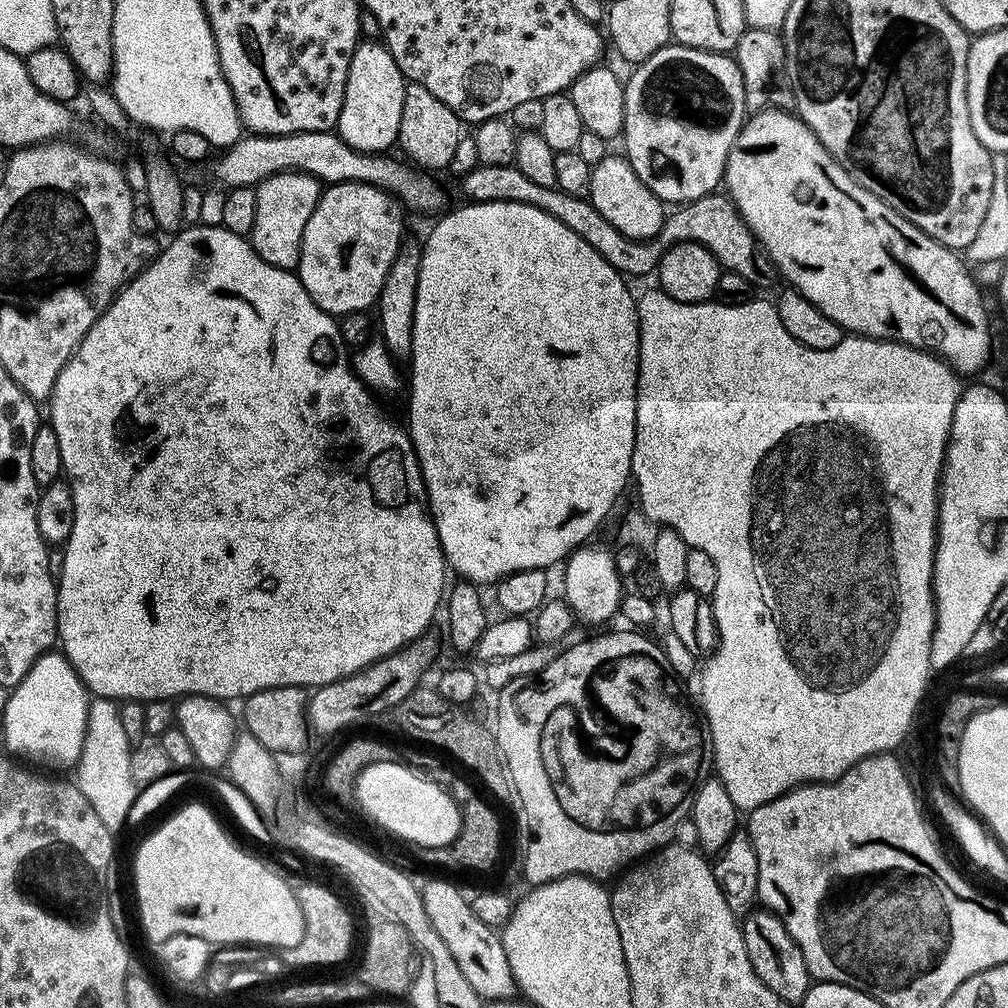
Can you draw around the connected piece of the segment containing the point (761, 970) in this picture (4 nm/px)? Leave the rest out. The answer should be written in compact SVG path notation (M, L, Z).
M753 910L743 918L742 931L746 954L750 958L750 966L754 966L754 974L758 974L764 985L774 990L774 994L778 994L778 998L782 998L790 1006L801 1004L814 981L808 974L802 950L798 950L794 938L790 938L786 926L782 926L782 922L770 911Z

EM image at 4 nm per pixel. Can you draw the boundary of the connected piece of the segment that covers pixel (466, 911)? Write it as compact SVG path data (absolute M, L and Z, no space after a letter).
M434 880L423 885L421 893L431 926L446 943L446 948L454 955L454 960L475 992L489 1002L511 999L518 989L506 958L503 937L474 914L469 899L465 899L454 885Z

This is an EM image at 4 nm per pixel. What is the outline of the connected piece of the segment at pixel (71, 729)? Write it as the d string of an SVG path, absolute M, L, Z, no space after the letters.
M50 650L40 656L38 662L30 668L26 678L19 683L19 686L11 689L7 702L2 706L2 712L4 712L2 716L2 732L4 742L9 749L6 750L9 753L17 751L30 760L50 766L70 765L71 767L77 763L85 742L87 716L90 713L90 707L88 707L90 694L83 677L74 668L75 665L65 659L63 653Z

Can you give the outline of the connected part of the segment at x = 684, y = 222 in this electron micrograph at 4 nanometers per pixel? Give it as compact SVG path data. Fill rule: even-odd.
M713 194L703 196L697 200L691 200L688 204L669 211L664 217L664 224L655 240L631 240L620 231L615 230L606 218L598 210L594 209L591 201L585 197L573 196L572 217L570 223L572 229L594 250L602 254L615 269L618 269L625 277L648 276L657 271L660 259L664 253L675 244L701 244L720 263L721 269L742 274L753 286L760 286L768 280L768 275L773 275L774 265L767 259L758 247L752 231L746 226L746 222L740 217L740 211L736 209L736 203L727 195Z

